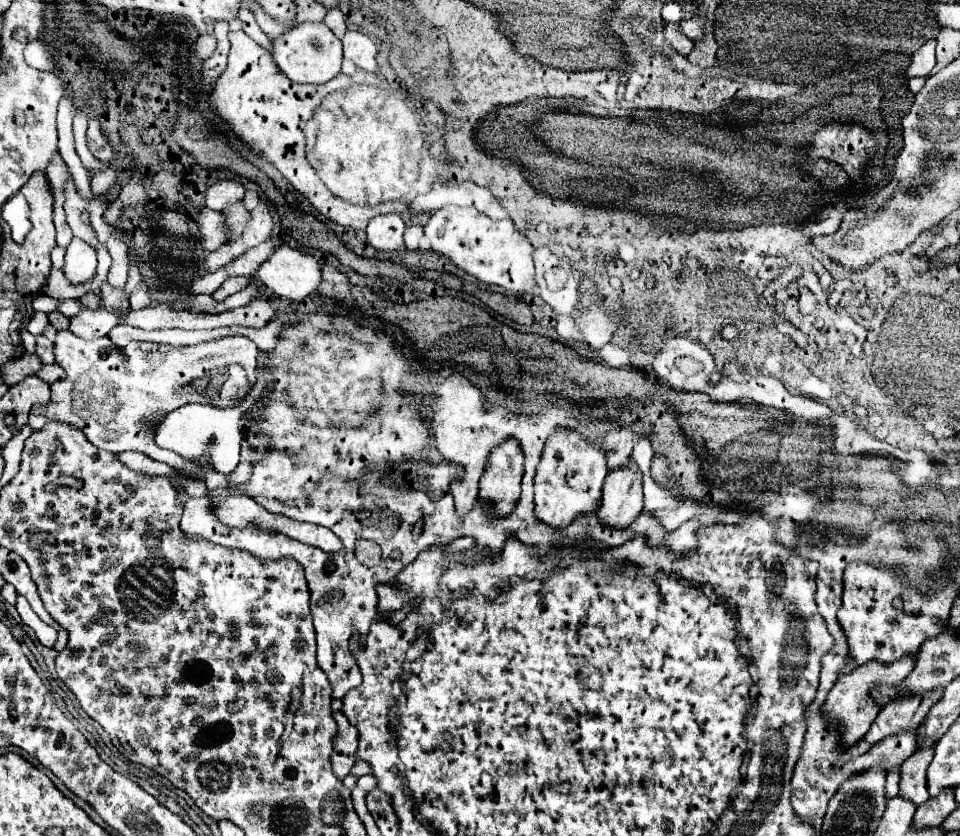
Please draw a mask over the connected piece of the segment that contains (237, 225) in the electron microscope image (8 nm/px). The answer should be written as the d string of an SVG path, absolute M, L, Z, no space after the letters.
M243 201L233 203L231 207L227 207L223 211L223 215L227 217L227 225L229 225L229 237L239 237L243 233L243 229L247 227L247 223L251 221L249 211L245 211Z

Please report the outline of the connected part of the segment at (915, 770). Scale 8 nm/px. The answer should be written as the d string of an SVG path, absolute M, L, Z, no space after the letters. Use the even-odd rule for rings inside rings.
M933 747L915 751L903 765L901 765L901 781L899 781L899 797L911 799L917 807L929 799L927 793L927 767L933 759Z

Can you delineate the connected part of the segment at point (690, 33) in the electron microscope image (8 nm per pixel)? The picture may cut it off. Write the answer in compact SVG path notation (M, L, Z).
M691 17L691 19L683 19L679 23L679 33L683 33L689 39L701 39L705 35L705 17Z

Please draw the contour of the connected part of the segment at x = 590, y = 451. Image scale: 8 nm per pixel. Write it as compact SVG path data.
M561 429L549 437L535 475L535 517L555 529L565 529L577 517L593 513L607 477L605 453L579 433Z

